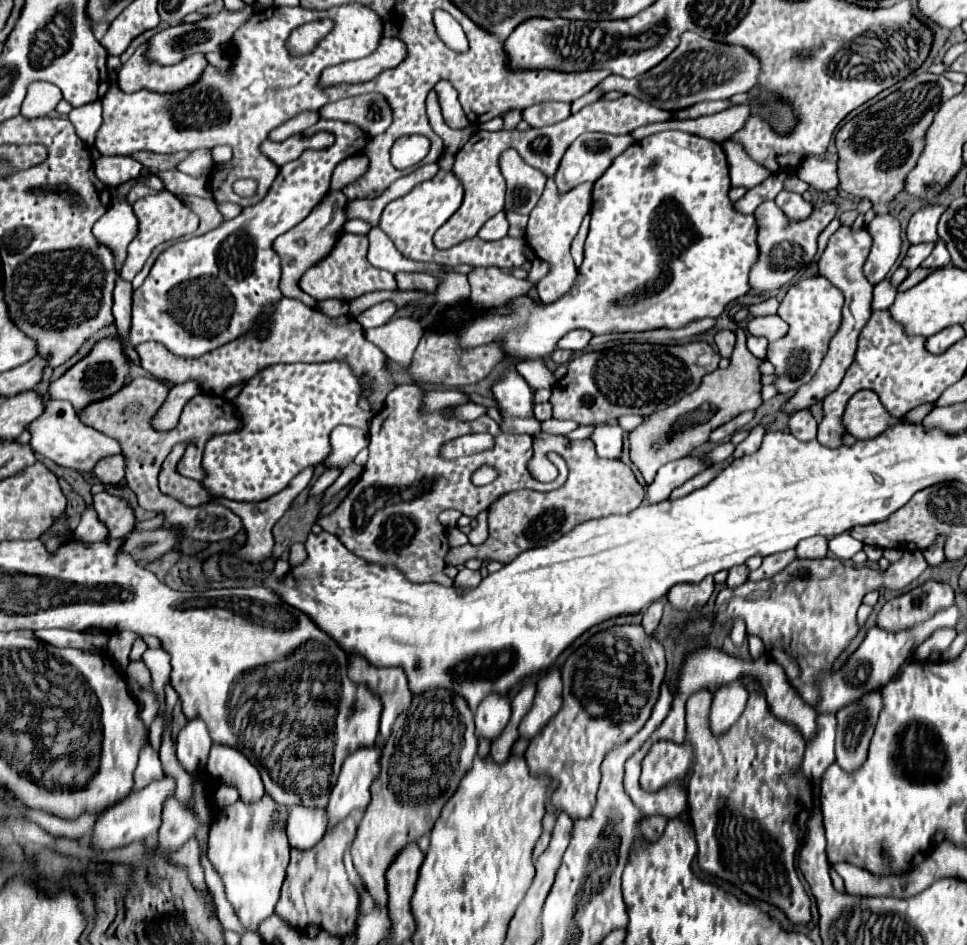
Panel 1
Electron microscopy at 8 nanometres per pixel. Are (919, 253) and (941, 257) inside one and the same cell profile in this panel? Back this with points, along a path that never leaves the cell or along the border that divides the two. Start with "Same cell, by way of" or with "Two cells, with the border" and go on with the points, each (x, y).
Two cells, with the border (921, 267), (921, 265), (925, 263), (926, 258), (930, 257), (930, 254), (934, 249), (935, 243)

